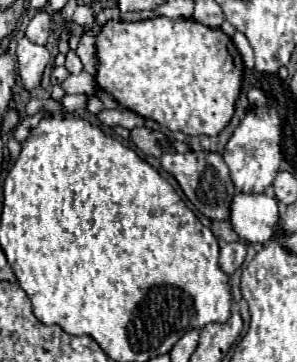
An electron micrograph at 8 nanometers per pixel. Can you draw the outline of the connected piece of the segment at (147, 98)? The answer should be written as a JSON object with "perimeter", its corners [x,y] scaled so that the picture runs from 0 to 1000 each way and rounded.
{"perimeter":[[[515,47],[515,52],[488,52],[488,58],[455,58],[455,64],[421,64],[421,58],[367,58],[340,91],[327,97],[327,157],[333,157],[333,185],[327,185],[327,235],[360,251],[367,262],[380,262],[407,296],[488,323],[488,329],[515,329],[535,345],[569,351],[576,362],[616,362],[623,373],[731,373],[785,323],[785,296],[791,279],[805,268],[811,251],[811,224],[818,224],[818,163],[798,141],[798,130],[785,124],[778,102],[758,97],[744,80],[710,80],[697,69],[663,64],[657,52],[562,52],[562,47]]]}

